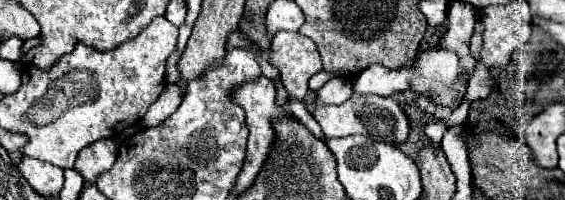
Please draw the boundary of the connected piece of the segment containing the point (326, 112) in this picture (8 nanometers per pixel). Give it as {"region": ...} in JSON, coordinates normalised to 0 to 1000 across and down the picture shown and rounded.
{"region":[[[547,460],[536,490],[540,530],[554,540],[554,590],[565,610],[568,650],[579,690],[611,690],[625,670],[642,670],[660,700],[674,700],[692,730],[706,730],[720,710],[724,680],[724,590],[710,550],[710,530],[696,490],[674,490],[674,480],[635,480],[625,470],[611,520],[604,530],[575,530],[575,520],[554,520],[554,460]]]}

